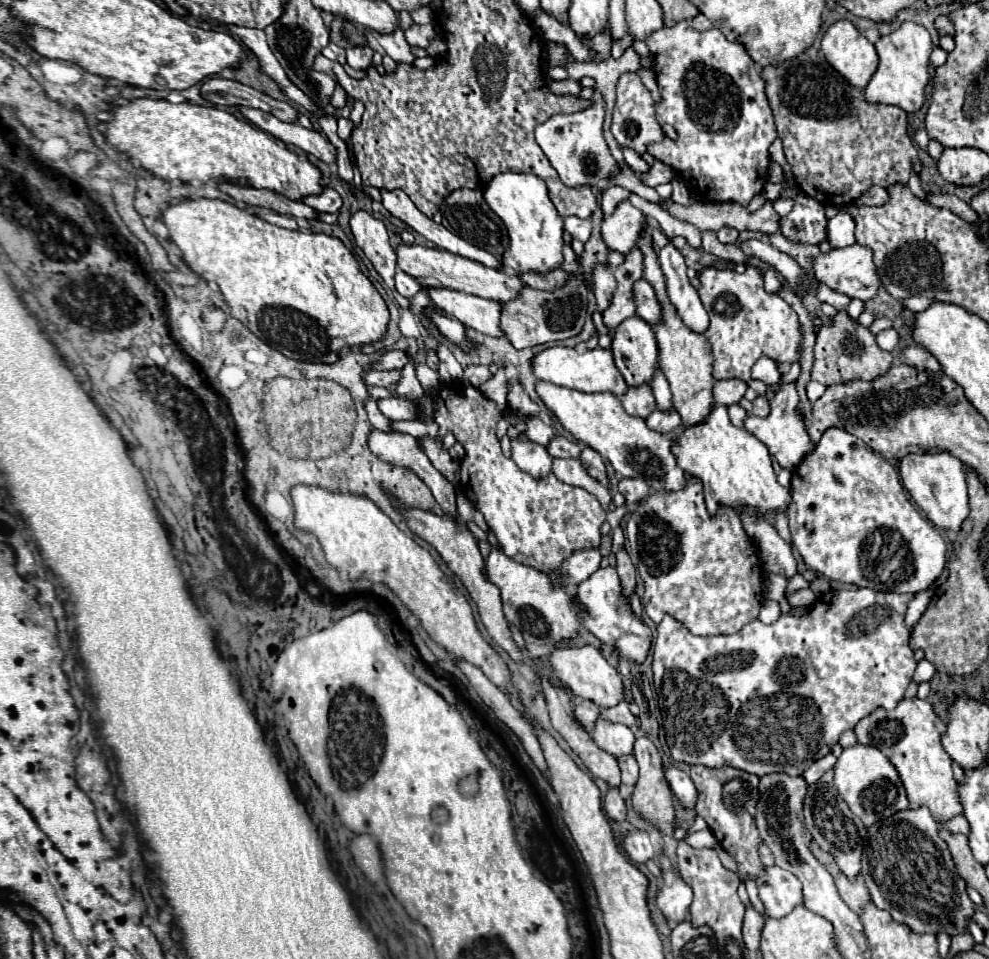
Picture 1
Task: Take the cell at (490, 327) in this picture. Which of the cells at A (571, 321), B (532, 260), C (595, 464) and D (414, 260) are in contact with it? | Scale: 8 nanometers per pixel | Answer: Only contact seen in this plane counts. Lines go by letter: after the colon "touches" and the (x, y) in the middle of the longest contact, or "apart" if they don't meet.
A: touches (499, 320)
B: apart
C: apart
D: touches (468, 293)

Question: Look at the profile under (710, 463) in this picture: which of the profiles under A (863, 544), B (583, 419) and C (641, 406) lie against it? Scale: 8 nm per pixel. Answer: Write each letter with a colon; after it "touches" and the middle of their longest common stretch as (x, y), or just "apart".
A: touches (790, 498)
B: touches (676, 459)
C: apart

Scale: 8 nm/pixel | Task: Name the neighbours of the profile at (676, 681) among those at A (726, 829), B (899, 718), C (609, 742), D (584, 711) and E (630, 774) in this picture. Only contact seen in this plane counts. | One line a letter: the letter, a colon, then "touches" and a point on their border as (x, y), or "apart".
A: touches (730, 766)
B: touches (874, 711)
C: apart
D: apart
E: apart

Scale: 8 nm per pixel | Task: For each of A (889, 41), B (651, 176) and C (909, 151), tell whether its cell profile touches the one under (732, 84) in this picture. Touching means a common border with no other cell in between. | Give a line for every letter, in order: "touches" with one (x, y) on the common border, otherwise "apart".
A: apart
B: touches (667, 165)
C: touches (772, 114)

